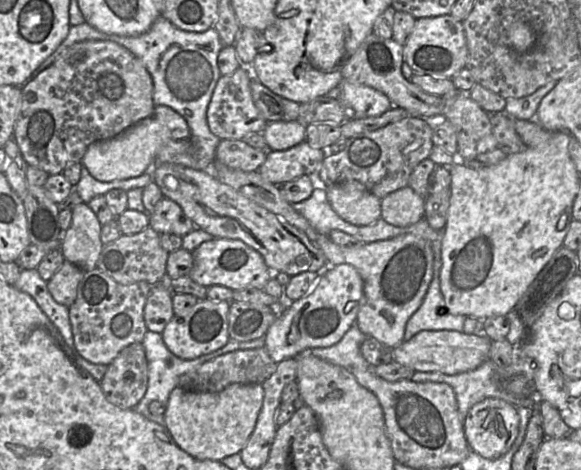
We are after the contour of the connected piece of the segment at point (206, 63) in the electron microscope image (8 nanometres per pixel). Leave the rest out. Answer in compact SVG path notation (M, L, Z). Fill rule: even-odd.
M158 16L151 27L139 36L119 36L103 33L88 23L84 22L77 26L70 26L69 33L60 46L33 72L29 79L37 76L46 67L50 66L67 48L75 43L88 40L112 41L133 53L141 60L153 80L153 103L155 106L168 106L179 113L186 120L191 133L191 153L165 153L175 158L184 158L193 161L193 164L211 167L215 160L215 152L220 139L215 136L207 124L207 109L210 103L215 86L221 76L218 67L218 55L224 47L217 30L214 27L204 32L189 32L179 29L163 16Z

